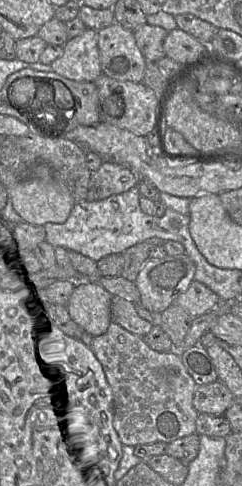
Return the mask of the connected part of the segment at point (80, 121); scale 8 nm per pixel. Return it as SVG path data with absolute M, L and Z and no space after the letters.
M62 76L60 79L74 98L74 107L71 110L58 111L62 115L73 116L73 120L66 120L62 129L70 130L76 126L93 126L99 123L99 97L95 83L76 82Z

